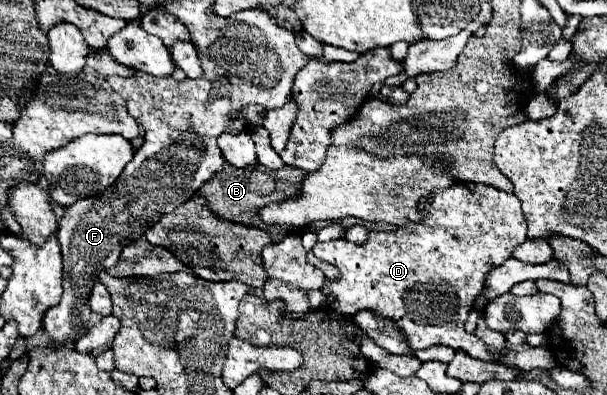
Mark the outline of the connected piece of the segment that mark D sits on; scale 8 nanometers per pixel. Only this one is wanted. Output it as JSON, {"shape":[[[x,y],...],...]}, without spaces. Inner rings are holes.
{"shape":[[[459,183],[433,193],[431,199],[433,201],[423,209],[423,223],[409,223],[393,233],[371,231],[363,245],[337,239],[313,247],[315,257],[339,269],[339,277],[329,283],[327,305],[345,316],[367,309],[375,313],[379,321],[391,319],[401,329],[411,351],[447,345],[463,349],[481,361],[517,365],[521,371],[557,367],[553,353],[543,347],[511,349],[499,359],[497,353],[485,349],[479,337],[463,329],[483,289],[485,275],[507,261],[513,249],[525,241],[527,225],[517,197],[481,183]]]}

